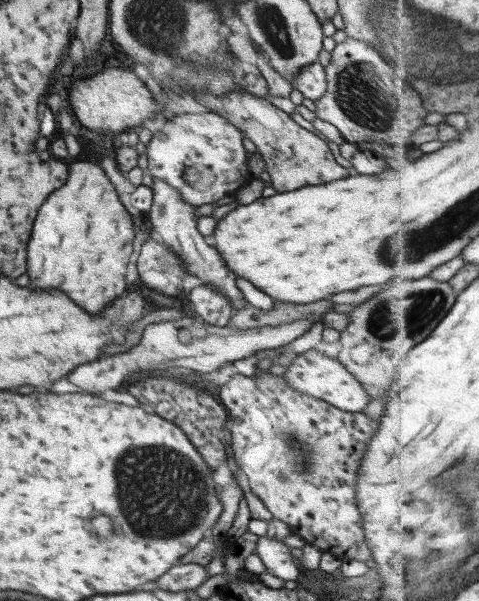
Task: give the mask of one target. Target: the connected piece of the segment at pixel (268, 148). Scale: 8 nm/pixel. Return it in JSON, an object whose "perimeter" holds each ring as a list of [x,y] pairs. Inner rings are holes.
{"perimeter":[[[233,91],[225,97],[213,97],[209,93],[195,95],[201,105],[215,109],[220,117],[227,118],[237,126],[243,137],[248,137],[257,146],[265,160],[270,182],[277,191],[293,191],[307,185],[321,185],[349,177],[349,168],[341,166],[333,157],[331,149],[317,134],[301,127],[291,115],[267,101],[265,97],[251,95],[247,91]]]}

